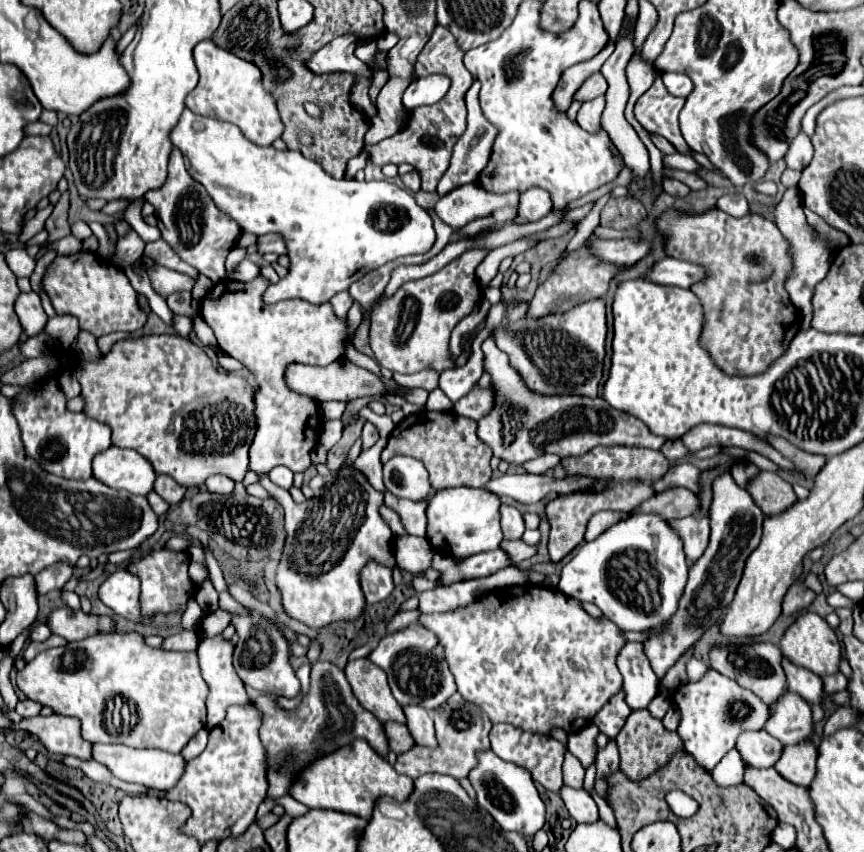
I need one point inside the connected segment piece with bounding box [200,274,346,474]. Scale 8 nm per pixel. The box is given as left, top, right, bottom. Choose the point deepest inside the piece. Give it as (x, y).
(265, 339)

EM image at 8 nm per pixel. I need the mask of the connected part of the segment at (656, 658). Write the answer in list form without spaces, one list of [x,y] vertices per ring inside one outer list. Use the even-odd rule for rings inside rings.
[[[722,474],[714,480],[714,496],[710,506],[710,544],[700,560],[690,568],[688,584],[684,588],[684,596],[680,600],[678,612],[666,626],[662,634],[644,642],[644,652],[648,654],[650,666],[658,678],[664,678],[668,668],[694,644],[702,638],[702,634],[718,622],[720,614],[732,602],[736,586],[742,578],[744,562],[754,552],[760,542],[764,512],[756,506],[754,498],[748,494],[746,488],[740,488],[730,474]]]

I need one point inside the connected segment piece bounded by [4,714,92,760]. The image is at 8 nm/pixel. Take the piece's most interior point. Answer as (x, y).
(60, 735)

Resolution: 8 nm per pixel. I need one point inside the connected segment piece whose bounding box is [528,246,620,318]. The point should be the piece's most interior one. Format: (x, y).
(579, 278)

